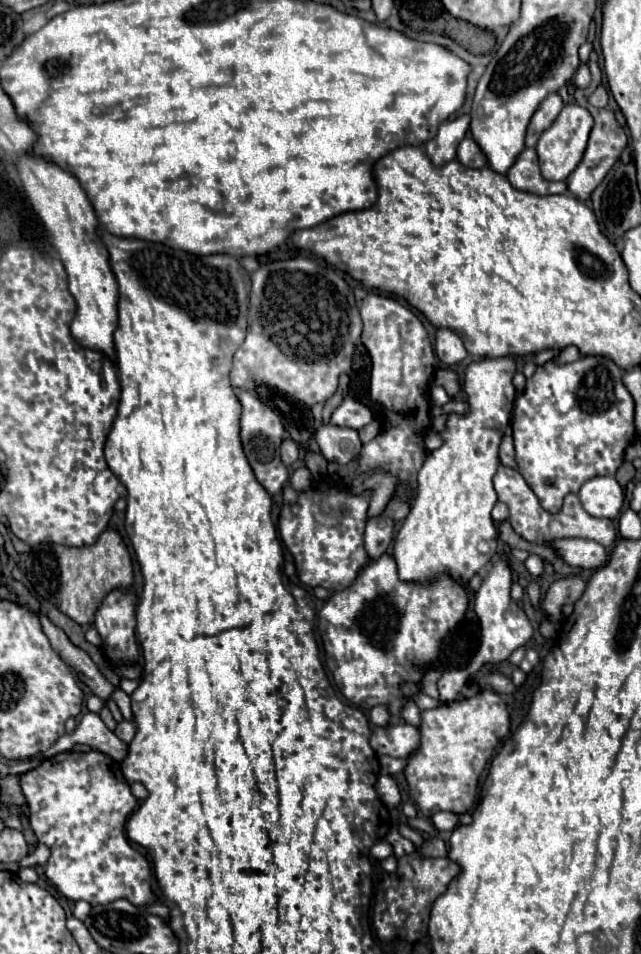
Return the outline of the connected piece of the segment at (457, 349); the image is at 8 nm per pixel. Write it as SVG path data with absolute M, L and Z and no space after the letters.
M440 328L436 332L436 354L440 362L452 366L466 358L466 348L460 340L460 336L448 328Z

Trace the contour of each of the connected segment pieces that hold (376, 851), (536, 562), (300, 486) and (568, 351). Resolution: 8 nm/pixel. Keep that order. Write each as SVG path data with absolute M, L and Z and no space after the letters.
M384 840L384 842L376 842L376 846L372 846L370 854L376 858L376 860L384 860L388 856L392 856L392 846Z
M534 554L524 562L524 566L526 566L526 570L528 570L532 576L540 576L540 574L544 572L544 562L542 562L542 558L540 558L540 556L534 556Z
M306 466L298 468L292 478L290 478L290 484L296 488L296 490L306 490L310 486L310 470Z
M566 346L566 348L560 352L560 356L558 356L558 358L554 358L554 362L556 362L556 364L576 362L580 356L582 356L582 354L578 352L578 348L576 348L576 346Z

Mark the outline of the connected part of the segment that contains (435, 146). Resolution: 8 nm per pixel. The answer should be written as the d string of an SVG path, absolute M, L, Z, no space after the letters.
M462 114L456 120L452 122L448 120L438 126L436 138L426 142L426 154L436 166L442 166L456 158L456 148L466 136L468 126L470 126L470 114Z

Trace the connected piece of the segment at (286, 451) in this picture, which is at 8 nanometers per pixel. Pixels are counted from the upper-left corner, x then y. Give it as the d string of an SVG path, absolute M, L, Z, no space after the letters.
M286 438L282 442L282 462L284 462L284 466L290 468L296 460L298 460L298 446L290 438Z

